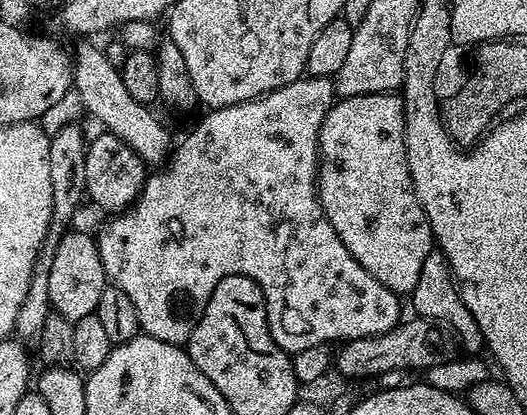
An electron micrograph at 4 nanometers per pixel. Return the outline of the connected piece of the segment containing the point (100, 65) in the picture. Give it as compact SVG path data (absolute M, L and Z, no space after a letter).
M82 45L78 50L73 50L74 63L73 92L78 92L82 105L102 124L105 132L116 135L147 167L158 167L171 156L170 133L153 117L151 106L141 105L132 95L128 95L128 87L124 87L119 69L108 63L105 52L94 45Z

